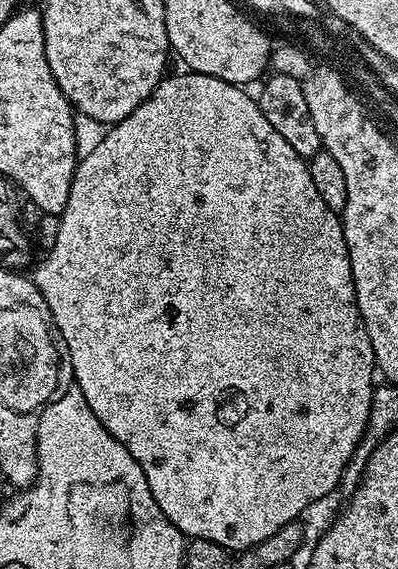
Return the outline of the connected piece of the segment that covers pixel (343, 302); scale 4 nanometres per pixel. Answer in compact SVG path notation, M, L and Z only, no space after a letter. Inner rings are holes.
M182 72L182 73L183 73L183 74L175 74L175 75L173 75L173 74L174 74L174 73L172 73L172 74L171 74L171 75L170 75L170 76L167 76L167 77L164 77L164 79L163 79L163 81L162 81L162 82L159 82L159 83L158 83L158 84L157 84L157 88L156 88L156 89L155 89L155 91L153 91L153 92L152 92L152 93L151 93L151 94L150 94L150 95L149 95L149 97L148 97L148 98L146 98L146 100L144 100L144 102L142 102L142 104L140 104L140 105L139 105L139 107L138 107L138 108L136 108L136 109L135 109L135 111L134 111L134 112L133 112L133 113L132 113L132 114L130 114L130 115L129 115L129 116L125 116L125 120L121 120L121 121L120 121L120 122L116 122L116 123L114 123L114 125L112 125L112 126L111 126L111 127L110 127L110 129L108 129L108 130L111 130L111 131L109 131L109 132L108 132L108 134L107 134L107 135L105 135L105 136L104 136L104 138L103 138L103 139L101 139L101 140L100 140L100 142L99 142L99 143L97 143L97 144L96 144L96 146L95 146L95 147L93 147L93 148L92 148L92 150L91 150L91 151L89 151L89 152L88 152L88 154L87 154L87 155L85 155L85 156L84 156L84 158L83 158L83 155L82 155L82 157L80 157L80 158L79 158L79 159L78 159L78 162L77 162L77 165L76 165L76 168L75 168L75 175L74 175L74 176L73 176L73 184L72 184L72 185L71 185L71 187L70 187L70 188L69 188L69 200L68 200L68 201L67 201L67 203L66 203L66 204L65 204L65 208L64 208L64 209L63 209L63 212L62 212L62 214L60 214L60 215L58 215L58 218L57 218L57 222L59 222L59 231L57 231L57 232L56 232L56 234L55 234L55 243L53 243L53 244L52 244L52 246L51 246L51 251L49 251L49 252L48 252L48 254L47 254L47 255L45 255L45 256L44 256L44 258L43 258L43 259L41 259L41 260L40 260L40 262L39 262L39 259L38 259L38 261L36 261L36 262L35 262L35 263L34 263L34 266L33 266L33 271L34 271L34 270L35 270L35 274L34 274L34 273L33 273L33 281L34 281L34 284L35 284L35 287L37 287L37 288L38 288L38 289L39 289L39 291L40 291L40 292L41 292L41 296L42 296L42 297L43 297L43 299L44 299L44 300L45 300L45 304L49 304L49 312L53 312L53 320L54 320L54 321L55 321L55 323L56 323L56 324L57 324L57 328L58 328L58 329L59 329L59 337L60 337L60 338L62 338L62 340L63 340L63 344L64 344L64 346L66 346L66 348L67 348L67 357L68 357L68 359L69 359L69 361L70 361L70 362L71 362L71 363L72 363L72 364L73 364L73 372L74 372L74 373L75 373L75 380L74 380L74 385L76 385L76 386L78 386L78 388L79 388L79 390L80 390L80 392L81 392L81 393L83 393L83 395L84 395L84 396L85 396L85 400L86 400L86 402L87 402L87 403L88 403L88 404L89 404L89 408L93 408L93 416L97 416L97 420L101 420L101 424L102 424L102 425L103 425L103 427L104 427L104 428L106 428L106 430L107 430L107 431L109 431L109 432L110 432L110 433L111 433L111 435L112 435L112 436L114 436L114 437L115 437L115 438L116 438L116 439L117 439L117 441L118 441L118 442L119 442L119 443L120 443L120 444L122 444L122 445L123 445L123 446L124 446L124 447L125 447L125 448L126 448L126 450L127 450L127 451L128 451L128 452L129 452L129 453L130 453L130 454L131 454L131 455L132 455L132 456L133 456L133 460L137 460L137 464L141 464L141 472L145 472L145 480L146 480L146 481L147 481L147 483L148 483L148 484L149 484L149 492L153 492L153 500L157 500L157 508L161 508L161 512L162 512L162 513L163 513L163 515L165 515L165 516L166 516L166 518L167 518L167 519L168 519L168 520L169 520L169 521L171 521L171 523L172 523L172 524L173 524L173 525L175 525L175 527L177 527L177 528L178 528L178 529L179 529L179 531L181 531L181 532L182 532L182 533L183 533L183 534L184 534L184 535L185 535L185 536L186 536L186 537L187 537L187 538L188 538L188 539L193 539L193 538L208 538L208 539L209 539L209 540L213 540L213 541L214 541L214 542L216 542L216 543L217 543L217 544L221 544L221 545L222 545L222 546L224 546L224 548L225 548L225 549L227 549L227 551L228 551L228 552L242 552L242 551L245 551L245 550L247 550L247 549L249 549L249 548L250 548L250 547L251 547L251 546L253 546L253 545L257 545L257 544L261 544L261 542L262 542L262 541L265 541L265 540L267 540L267 539L268 539L268 538L269 538L269 536L273 536L273 534L274 534L274 533L275 533L275 532L277 532L277 531L278 531L278 530L279 530L279 529L281 529L281 528L283 528L283 527L285 527L285 526L286 526L286 525L289 525L289 524L291 524L291 523L294 523L294 522L295 522L295 521L296 521L296 519L298 519L298 518L299 518L299 517L297 517L297 516L298 516L298 514L299 514L299 513L301 513L301 512L302 512L302 510L307 510L307 509L309 509L309 508L310 508L310 506L311 506L311 505L313 505L313 504L314 504L314 502L319 502L319 501L321 501L321 500L322 500L322 498L323 498L323 497L325 497L325 496L326 496L326 494L331 494L331 493L333 493L333 492L334 492L334 490L335 490L335 486L336 486L336 490L337 490L337 487L338 487L338 486L339 486L339 485L340 485L340 483L342 483L342 480L343 480L343 473L344 473L344 472L345 472L345 468L346 468L346 467L347 467L347 465L348 465L348 464L349 464L349 460L350 460L350 459L351 459L351 457L352 457L352 456L353 456L353 452L354 452L354 451L355 451L355 450L356 450L356 448L357 448L357 447L359 447L359 441L360 441L360 440L361 440L361 439L362 439L362 438L363 438L363 433L364 433L364 432L365 432L365 428L366 428L366 427L367 427L367 421L368 421L368 420L369 420L369 408L370 408L370 407L371 407L371 401L372 401L372 400L373 400L373 392L374 392L374 391L375 391L375 387L376 387L376 385L377 385L377 367L376 367L376 364L375 364L375 353L374 353L374 352L373 352L373 344L372 344L372 343L371 343L371 341L370 341L370 340L369 340L369 332L368 332L368 331L367 331L367 329L366 329L366 328L365 328L365 324L364 324L364 323L363 323L363 317L362 317L362 316L361 316L361 312L360 312L360 311L359 311L359 309L358 309L358 308L357 308L357 300L356 300L356 299L355 299L355 285L354 285L354 284L353 284L353 276L352 276L352 275L351 275L351 265L350 265L350 264L349 264L349 252L348 252L348 251L347 251L347 245L346 245L346 244L345 244L345 232L344 232L344 231L343 231L343 223L342 223L342 221L341 221L341 218L340 218L340 215L339 215L339 214L338 214L338 213L336 213L336 211L334 211L334 210L331 210L331 209L330 209L330 208L329 208L329 204L325 204L325 200L321 200L321 195L320 195L320 194L318 194L318 193L317 193L317 187L316 187L316 186L314 186L314 185L313 185L313 176L309 176L309 168L308 168L308 167L307 167L307 162L306 162L306 161L305 161L305 160L304 160L304 159L303 159L303 158L302 158L302 157L301 157L301 156L297 156L297 152L293 152L293 147L291 147L291 146L290 146L290 144L288 144L288 143L287 143L287 142L286 142L286 141L285 141L285 140L284 140L284 139L283 139L283 137L282 137L282 136L281 136L281 135L279 135L279 134L278 134L278 133L277 133L277 128L273 128L273 124L269 124L269 120L265 120L265 112L261 112L261 108L260 108L260 107L259 107L259 103L258 103L258 101L256 101L256 99L255 99L255 98L254 98L254 97L252 97L252 95L251 95L251 98L250 98L250 96L249 96L249 95L247 95L247 94L246 94L246 93L247 93L247 92L248 92L248 91L247 91L247 90L246 90L246 89L244 89L244 87L242 87L242 86L235 86L235 85L233 85L233 84L232 84L232 82L226 82L226 81L225 81L225 80L221 80L221 79L220 79L220 78L218 78L218 77L217 77L217 76L205 76L205 75L204 75L204 74L197 74L197 73L194 73L194 72Z

